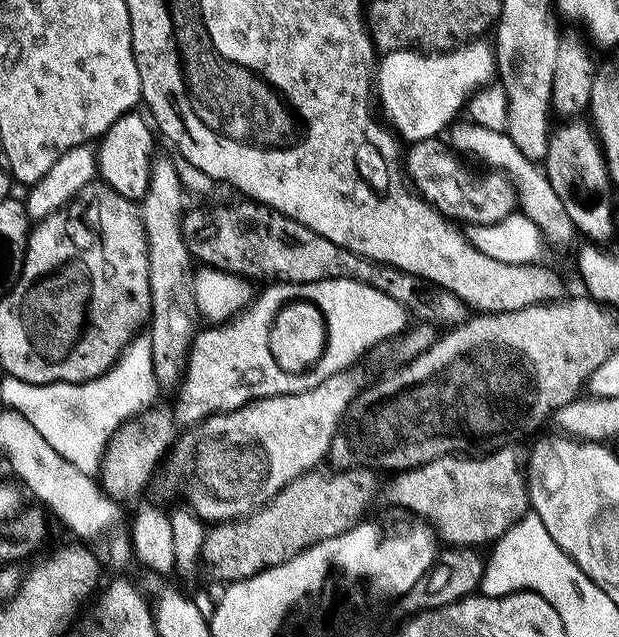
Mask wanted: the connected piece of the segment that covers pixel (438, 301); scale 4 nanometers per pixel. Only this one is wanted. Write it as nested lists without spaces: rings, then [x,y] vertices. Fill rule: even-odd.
[[[242,203],[246,204],[230,204],[227,208],[194,208],[191,212],[189,209],[183,215],[183,240],[199,265],[219,268],[251,282],[266,280],[262,282],[302,284],[322,279],[358,279],[394,298],[413,317],[429,317],[433,323],[446,324],[442,326],[450,328],[463,324],[472,315],[471,309],[446,288],[432,286],[426,290],[425,281],[419,276],[384,262],[369,260],[344,246],[336,246],[336,242],[328,242],[328,238],[316,234],[316,230],[266,204]],[[424,290],[428,291],[425,305]]]

